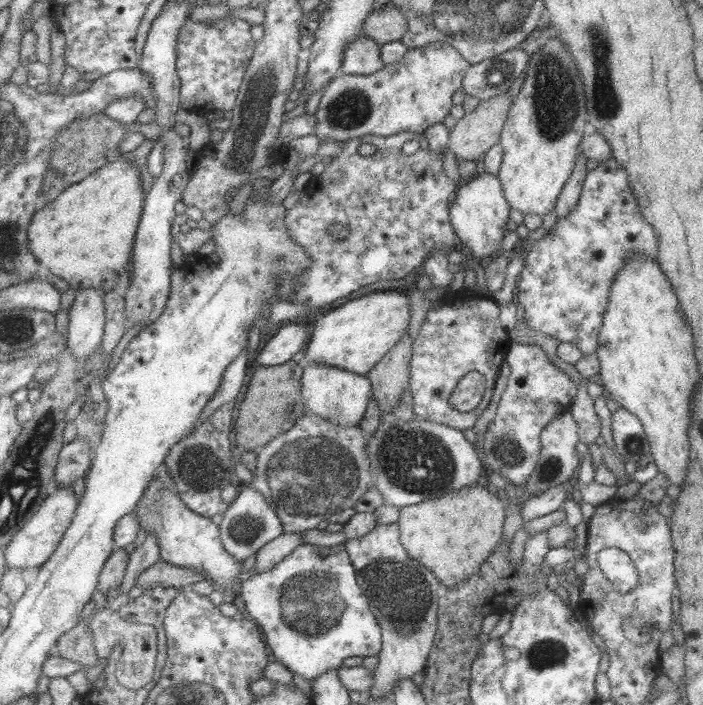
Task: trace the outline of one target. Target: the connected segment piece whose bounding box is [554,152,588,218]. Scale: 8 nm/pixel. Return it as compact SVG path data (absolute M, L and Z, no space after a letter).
M579 152L570 178L563 186L562 192L556 200L556 206L554 206L556 216L559 218L566 218L566 216L576 208L576 204L579 202L583 184L586 175L588 174L588 170L586 168L587 160L588 158L586 158L586 154Z

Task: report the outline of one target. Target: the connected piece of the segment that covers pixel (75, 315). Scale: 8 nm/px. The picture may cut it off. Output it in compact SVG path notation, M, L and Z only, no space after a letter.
M97 285L81 288L69 316L69 347L78 359L90 359L107 334L105 291Z

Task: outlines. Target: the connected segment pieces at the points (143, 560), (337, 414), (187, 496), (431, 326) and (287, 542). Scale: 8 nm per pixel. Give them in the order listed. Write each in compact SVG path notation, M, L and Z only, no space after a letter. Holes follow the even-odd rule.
M149 533L147 540L131 554L130 568L121 590L128 595L134 586L138 586L138 577L154 564L162 561L162 547L158 535Z
M305 364L304 401L307 409L337 426L360 427L372 400L373 381L363 376L329 365Z
M242 394L240 400L234 400L226 404L220 411L208 421L196 433L190 434L182 442L176 445L165 465L168 465L180 496L188 506L208 518L214 518L218 514L225 515L231 506L222 498L224 488L232 482L238 482L236 475L236 456L239 448L237 444L236 410L241 410L241 404L245 402L247 394Z
M469 292L468 294L456 294L454 298L446 298L436 309L431 308L427 318L423 323L421 332L415 339L415 357L412 360L412 381L410 390L413 394L414 410L419 417L460 430L467 428L475 430L474 424L480 418L480 414L490 406L494 384L501 372L502 363L506 359L506 353L513 344L509 338L509 332L502 327L500 320L499 304L490 297L477 296ZM472 372L478 372L485 377L485 393L481 404L469 412L458 412L449 404L450 394L463 377Z
M288 532L266 545L257 555L256 574L272 570L286 560L300 544L304 544L304 533Z

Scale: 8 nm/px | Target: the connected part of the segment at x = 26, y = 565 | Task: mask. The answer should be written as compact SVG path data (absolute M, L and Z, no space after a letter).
M59 488L54 495L48 497L40 512L34 515L34 518L16 535L12 544L6 547L8 568L30 570L46 565L60 548L68 529L75 521L80 504L81 499L78 499L76 492L71 488Z

